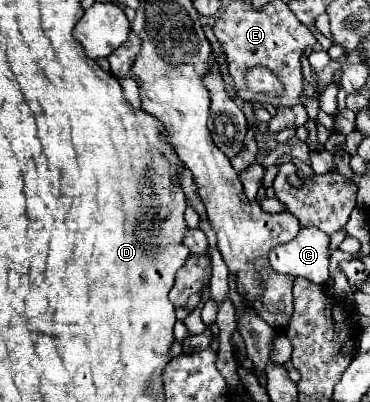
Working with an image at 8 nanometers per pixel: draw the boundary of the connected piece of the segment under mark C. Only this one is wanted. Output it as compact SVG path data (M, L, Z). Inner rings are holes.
M301 227L297 237L269 253L271 267L277 273L305 277L311 283L327 283L331 239L317 227Z

